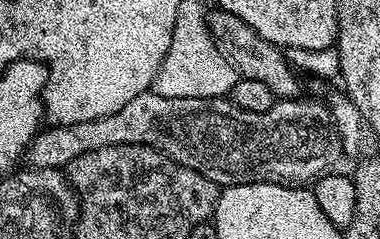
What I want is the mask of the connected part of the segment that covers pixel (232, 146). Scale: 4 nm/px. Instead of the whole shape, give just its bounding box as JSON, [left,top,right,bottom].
[29,90,343,187]

